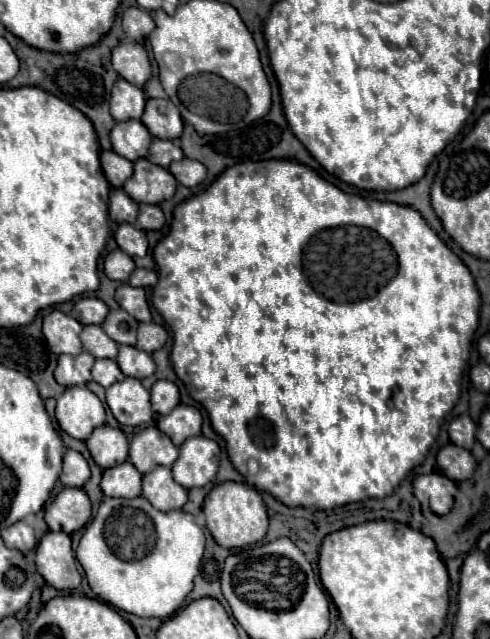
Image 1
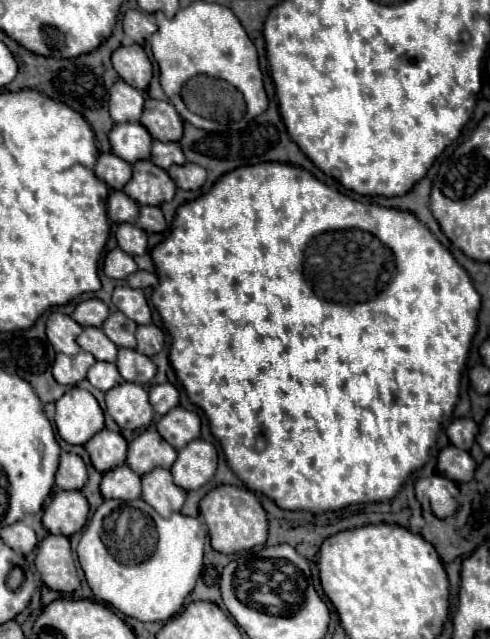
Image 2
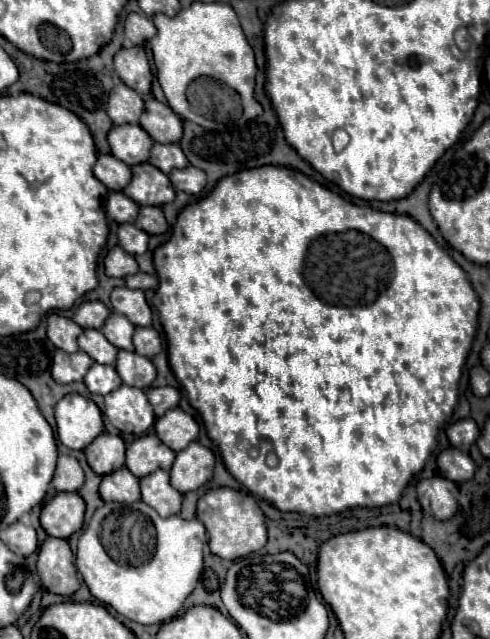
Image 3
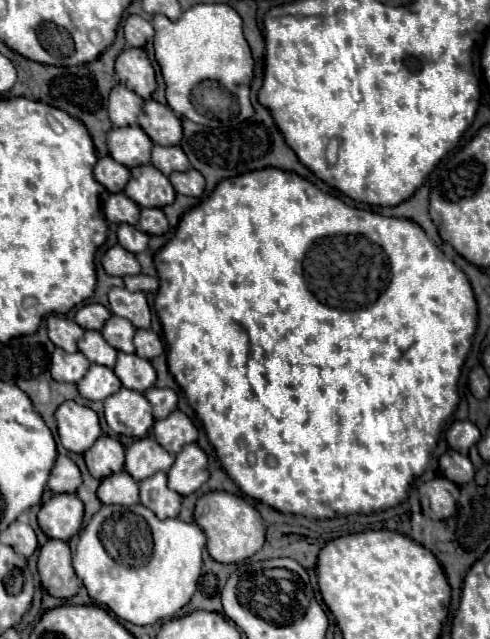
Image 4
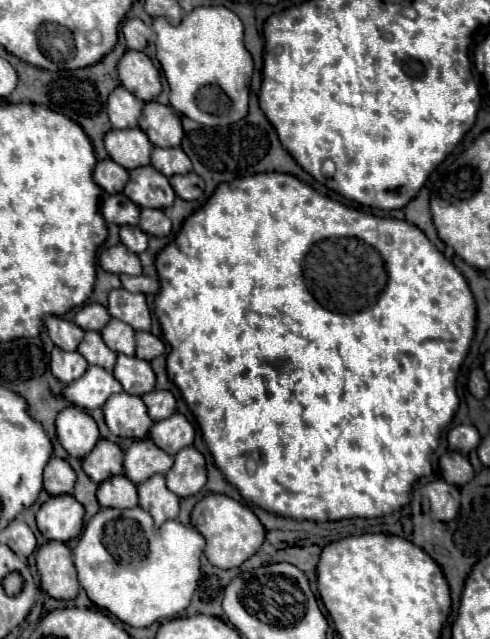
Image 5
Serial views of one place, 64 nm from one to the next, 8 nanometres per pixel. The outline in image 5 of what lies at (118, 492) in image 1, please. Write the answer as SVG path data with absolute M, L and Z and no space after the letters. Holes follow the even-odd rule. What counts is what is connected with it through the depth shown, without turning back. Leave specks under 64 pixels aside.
M112 476L112 480L106 480L104 484L98 486L96 498L100 506L104 508L134 508L138 506L138 492L136 486L124 476Z

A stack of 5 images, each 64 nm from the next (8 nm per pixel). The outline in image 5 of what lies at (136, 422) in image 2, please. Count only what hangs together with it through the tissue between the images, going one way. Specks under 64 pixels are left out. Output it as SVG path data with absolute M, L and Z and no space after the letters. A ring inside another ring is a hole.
M120 392L106 400L104 416L110 432L120 438L142 440L148 436L148 428L152 426L142 398L126 392Z

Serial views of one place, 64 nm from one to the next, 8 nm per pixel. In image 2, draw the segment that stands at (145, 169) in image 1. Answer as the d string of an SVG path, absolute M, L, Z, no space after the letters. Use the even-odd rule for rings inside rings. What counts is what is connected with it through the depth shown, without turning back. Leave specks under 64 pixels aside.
M140 160L134 166L132 180L124 186L124 194L132 196L138 204L160 206L162 202L170 202L176 194L176 184L168 176L166 170L156 168L150 160Z

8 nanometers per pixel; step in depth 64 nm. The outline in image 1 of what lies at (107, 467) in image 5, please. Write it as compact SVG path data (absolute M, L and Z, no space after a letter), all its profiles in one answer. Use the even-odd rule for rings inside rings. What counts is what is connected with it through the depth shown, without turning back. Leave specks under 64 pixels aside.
M100 426L86 440L86 446L100 468L112 468L128 458L128 440L120 428Z

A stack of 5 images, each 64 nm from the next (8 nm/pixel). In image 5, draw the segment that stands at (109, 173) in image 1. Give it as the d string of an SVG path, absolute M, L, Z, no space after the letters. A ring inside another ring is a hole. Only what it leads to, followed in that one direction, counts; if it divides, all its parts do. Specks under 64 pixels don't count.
M106 158L100 160L94 168L94 182L106 190L108 194L116 194L124 190L124 184L128 182L128 172L124 168L120 168L114 160Z

